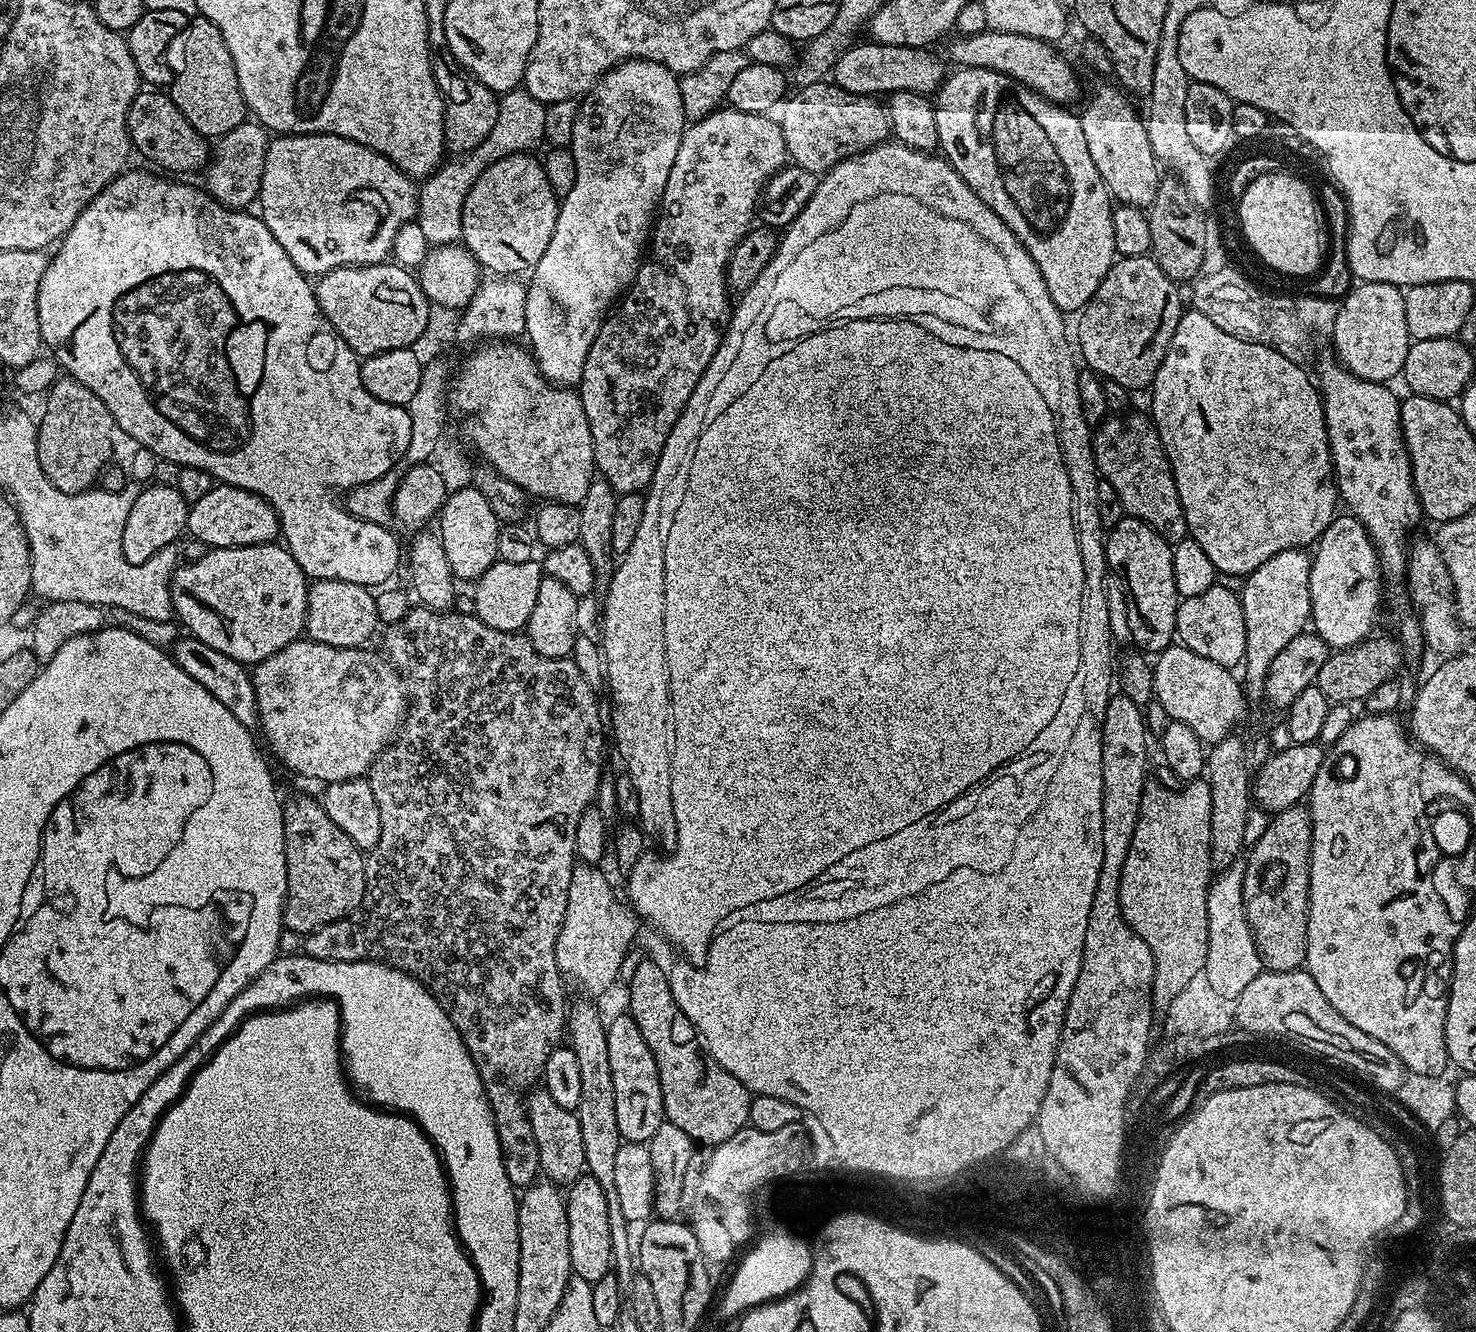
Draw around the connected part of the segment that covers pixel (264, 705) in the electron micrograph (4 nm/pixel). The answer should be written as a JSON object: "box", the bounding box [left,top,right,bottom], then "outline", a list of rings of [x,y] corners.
{"box":[251,638,410,786],"outline":[[[301,638],[290,642],[290,646],[282,646],[278,654],[270,654],[270,658],[251,669],[260,715],[259,731],[264,731],[269,746],[290,771],[308,780],[321,780],[324,786],[364,778],[376,757],[396,739],[405,723],[410,700],[404,697],[401,673],[379,651],[368,650],[364,646],[326,646]]]}

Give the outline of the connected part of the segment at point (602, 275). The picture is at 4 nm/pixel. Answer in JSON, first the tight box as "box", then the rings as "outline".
{"box":[524,60,686,386],"outline":[[[625,60],[624,63],[616,65],[592,87],[587,96],[579,101],[579,105],[580,113],[574,122],[574,134],[570,145],[574,154],[574,166],[578,166],[578,178],[574,178],[574,186],[571,188],[570,194],[566,194],[560,200],[560,213],[558,214],[558,222],[554,226],[554,238],[550,238],[550,246],[546,246],[546,254],[542,254],[542,258],[538,258],[535,268],[532,269],[526,280],[524,328],[526,340],[528,338],[527,343],[530,345],[532,355],[536,357],[540,373],[552,384],[561,386],[579,385],[582,378],[582,366],[586,366],[586,354],[590,354],[590,346],[594,346],[594,338],[598,338],[598,330],[603,326],[613,305],[621,299],[621,296],[635,281],[636,274],[640,270],[642,257],[650,244],[654,221],[660,207],[660,199],[666,190],[666,178],[670,178],[670,166],[674,166],[674,158],[678,155],[678,146],[682,142],[682,134],[686,127],[684,111],[682,110],[682,90],[677,73],[649,60]]]}

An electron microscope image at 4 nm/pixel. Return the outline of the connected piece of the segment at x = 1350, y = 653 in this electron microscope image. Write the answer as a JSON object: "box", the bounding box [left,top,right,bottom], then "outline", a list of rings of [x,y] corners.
{"box":[1315,634,1405,704],"outline":[[[1373,634],[1360,644],[1335,649],[1326,658],[1326,662],[1322,662],[1322,670],[1318,670],[1315,687],[1320,688],[1332,704],[1362,702],[1366,694],[1371,694],[1380,683],[1393,679],[1400,663],[1405,663],[1405,660],[1404,650],[1395,639]]]}

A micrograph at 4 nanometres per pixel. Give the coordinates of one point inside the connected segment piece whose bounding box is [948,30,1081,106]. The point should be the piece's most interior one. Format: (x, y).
(1030, 61)

